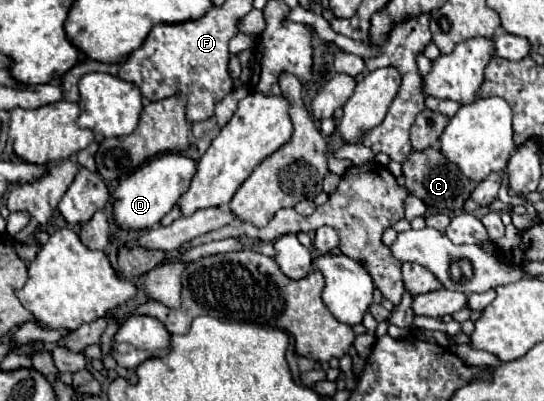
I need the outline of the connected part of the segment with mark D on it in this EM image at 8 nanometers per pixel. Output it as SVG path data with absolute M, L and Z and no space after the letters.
M163 153L143 163L135 173L119 183L115 191L115 221L123 229L147 229L155 227L163 215L167 215L189 189L191 179L197 171L197 161L181 153Z

